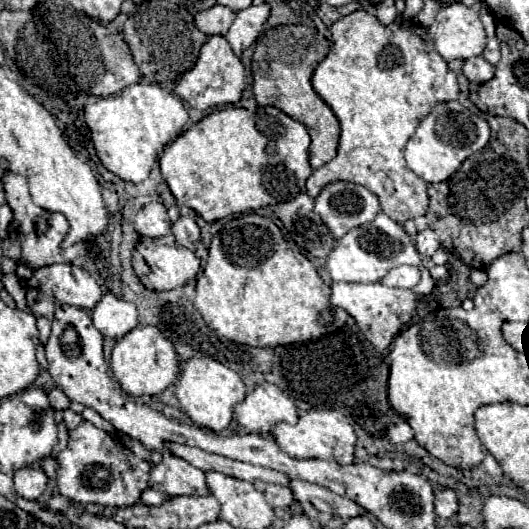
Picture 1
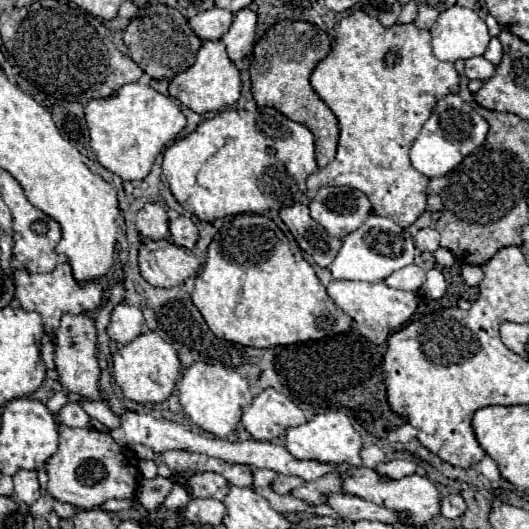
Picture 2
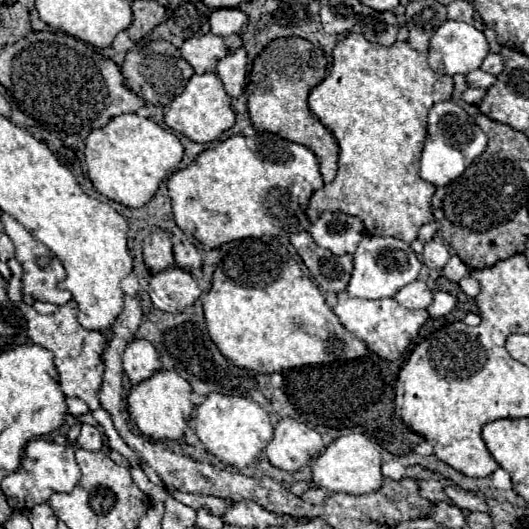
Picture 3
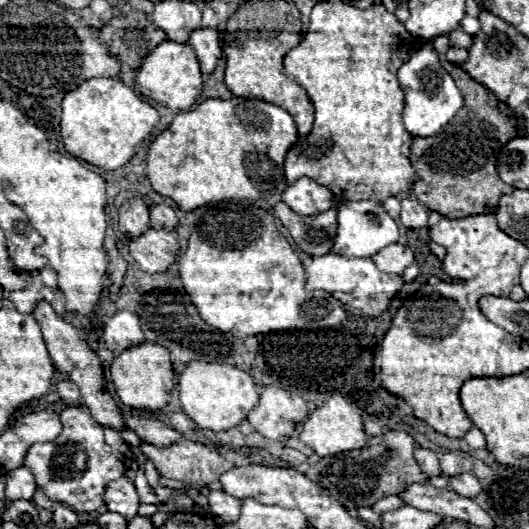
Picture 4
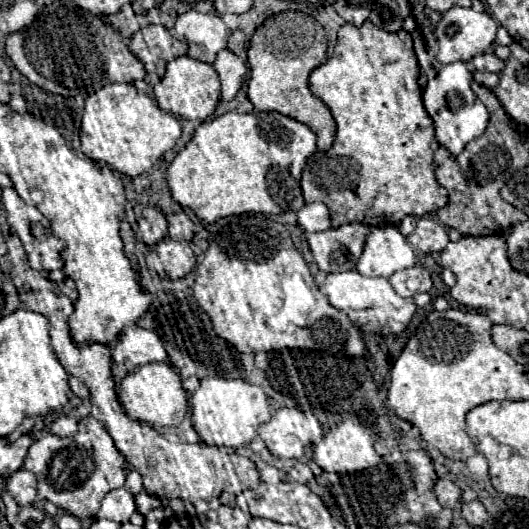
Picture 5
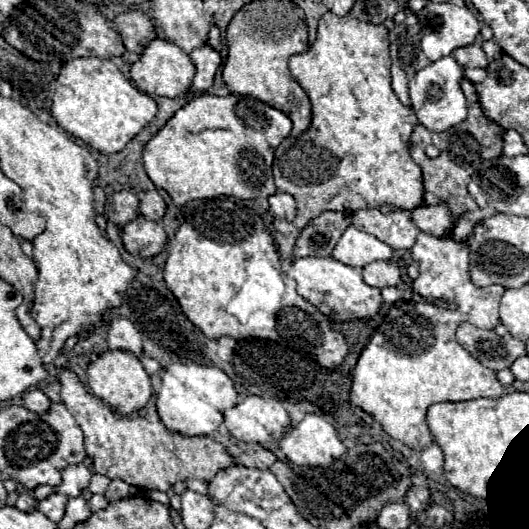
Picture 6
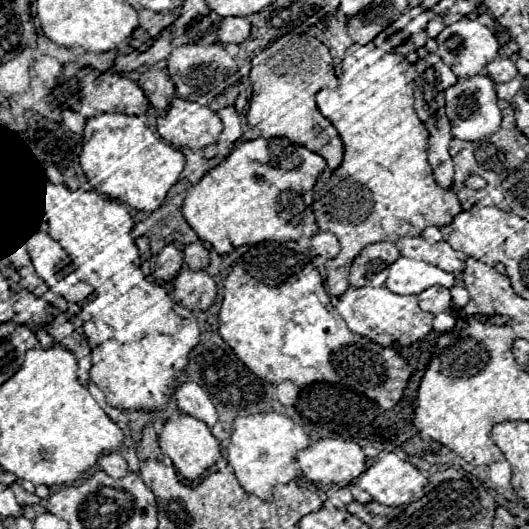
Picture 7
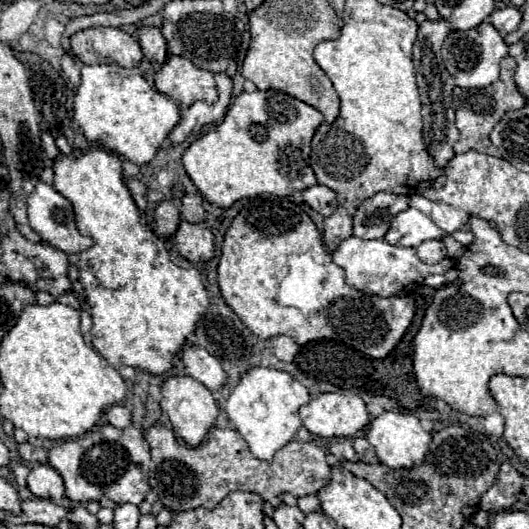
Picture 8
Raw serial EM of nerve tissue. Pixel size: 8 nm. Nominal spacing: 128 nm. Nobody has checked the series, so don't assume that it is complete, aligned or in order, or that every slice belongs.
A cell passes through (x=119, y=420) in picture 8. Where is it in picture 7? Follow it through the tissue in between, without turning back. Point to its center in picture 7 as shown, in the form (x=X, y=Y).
(x=113, y=465)

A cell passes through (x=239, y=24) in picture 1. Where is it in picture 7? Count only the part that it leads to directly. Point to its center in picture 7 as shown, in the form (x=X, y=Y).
(x=233, y=121)

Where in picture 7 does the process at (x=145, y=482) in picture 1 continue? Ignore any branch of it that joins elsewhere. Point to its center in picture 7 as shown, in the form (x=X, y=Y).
(x=104, y=514)

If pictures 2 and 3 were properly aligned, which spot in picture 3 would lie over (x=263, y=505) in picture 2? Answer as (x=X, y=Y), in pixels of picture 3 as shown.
(x=282, y=528)

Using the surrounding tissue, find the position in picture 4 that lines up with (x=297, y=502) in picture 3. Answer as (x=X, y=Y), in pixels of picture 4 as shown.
(x=276, y=464)

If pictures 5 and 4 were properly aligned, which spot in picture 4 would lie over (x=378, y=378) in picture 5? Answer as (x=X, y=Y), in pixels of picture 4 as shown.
(x=368, y=357)

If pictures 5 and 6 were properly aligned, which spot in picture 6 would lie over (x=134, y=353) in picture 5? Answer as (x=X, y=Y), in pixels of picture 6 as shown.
(x=99, y=330)

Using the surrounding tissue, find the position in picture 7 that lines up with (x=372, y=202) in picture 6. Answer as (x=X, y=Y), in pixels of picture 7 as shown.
(x=415, y=229)

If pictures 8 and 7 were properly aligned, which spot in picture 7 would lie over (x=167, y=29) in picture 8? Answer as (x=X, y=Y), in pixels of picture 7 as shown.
(x=169, y=77)

